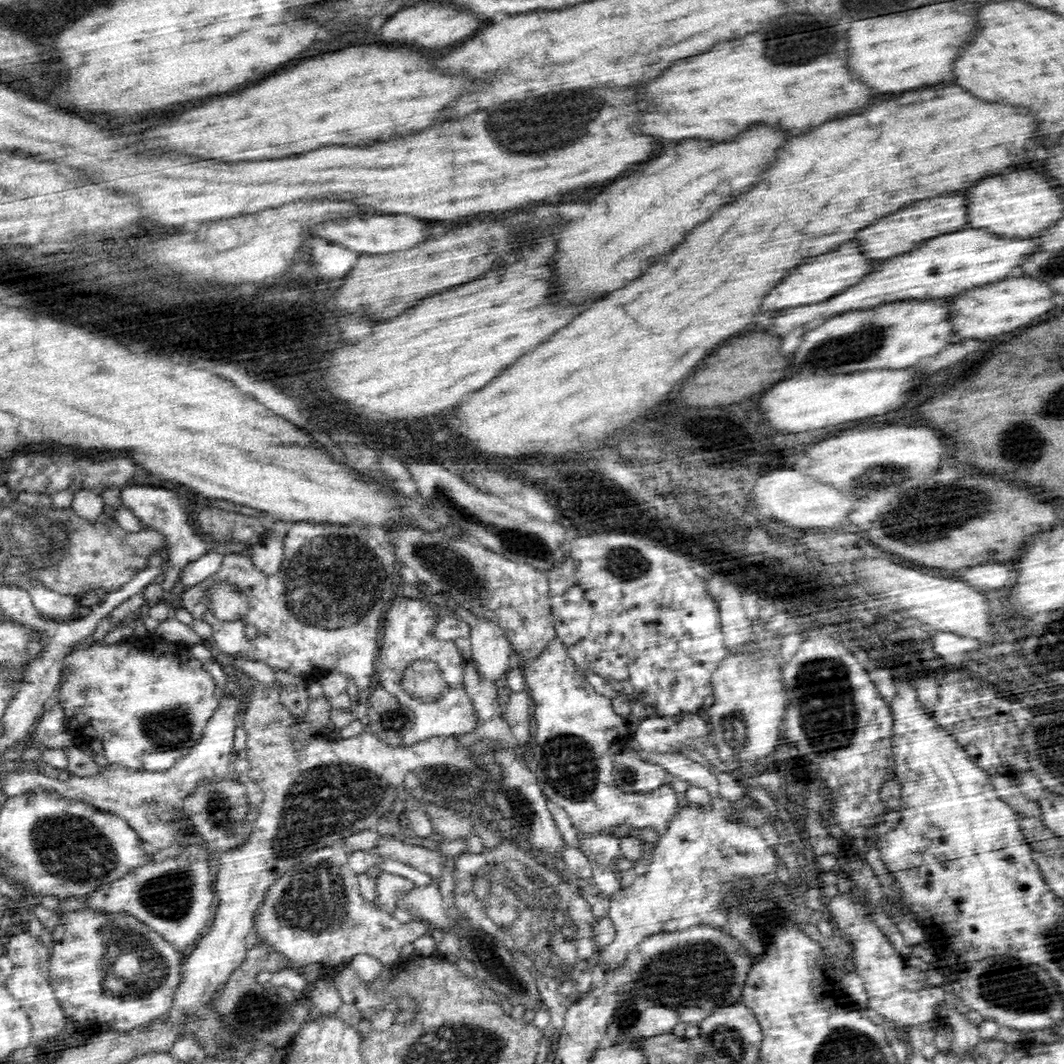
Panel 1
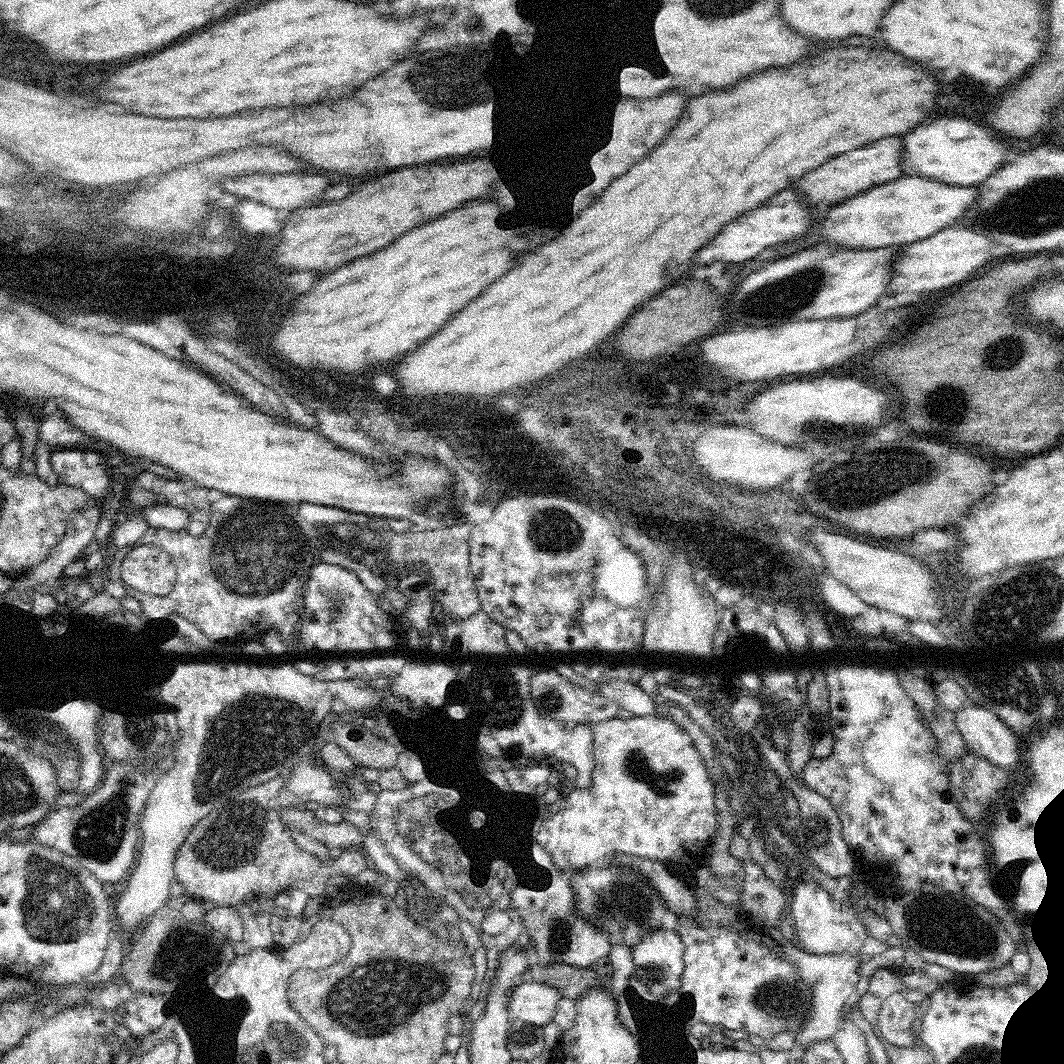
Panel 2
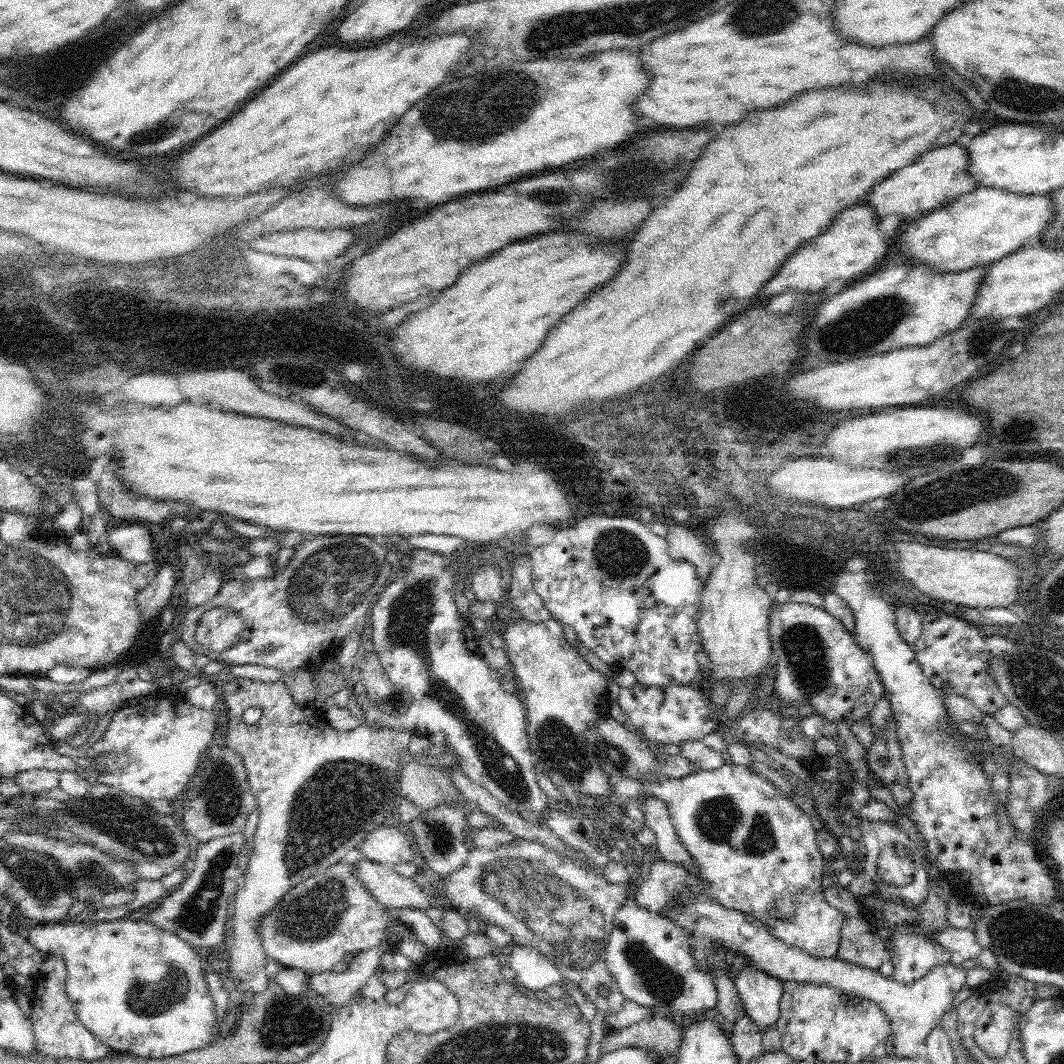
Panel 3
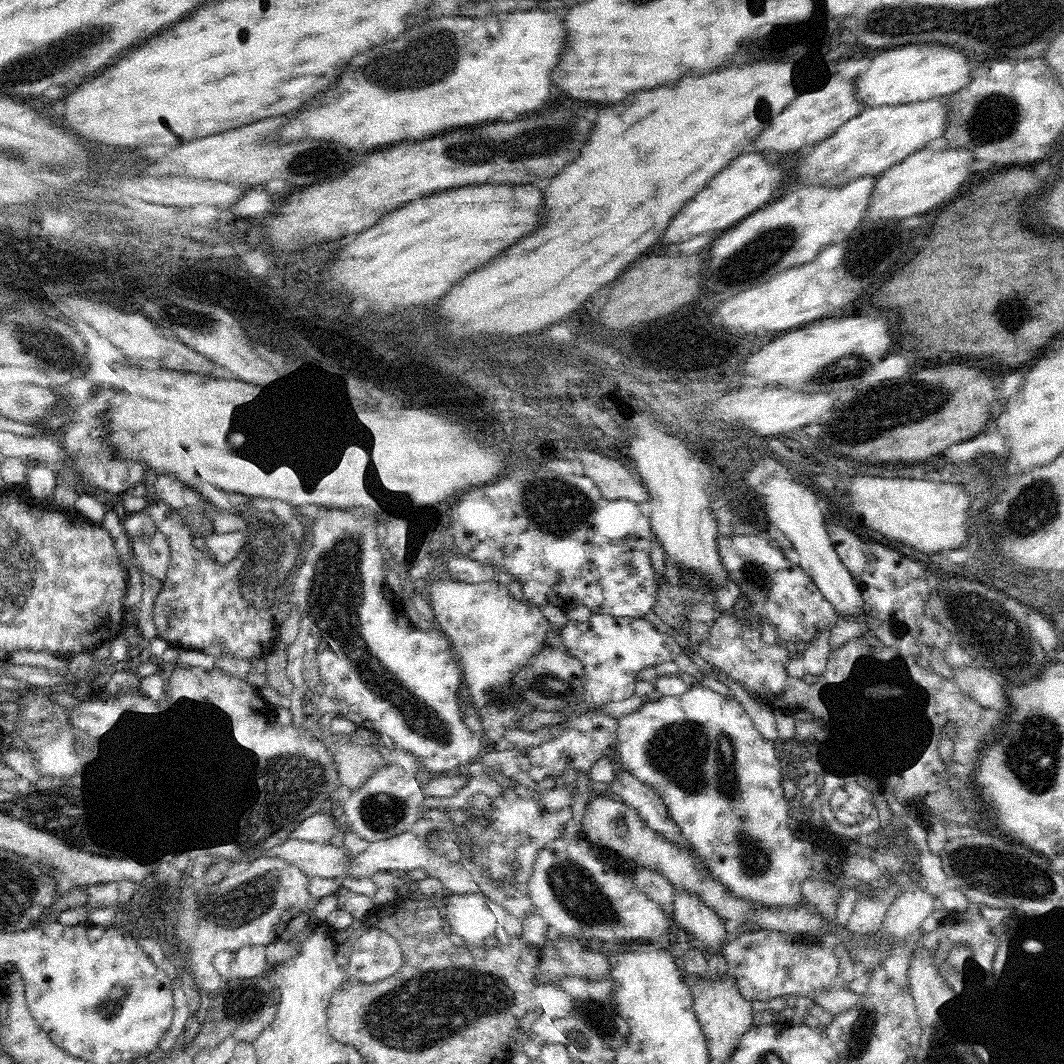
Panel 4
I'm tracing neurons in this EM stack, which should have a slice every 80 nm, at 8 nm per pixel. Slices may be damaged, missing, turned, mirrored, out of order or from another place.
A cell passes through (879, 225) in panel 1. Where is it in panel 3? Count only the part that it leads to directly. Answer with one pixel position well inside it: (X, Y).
(940, 176)

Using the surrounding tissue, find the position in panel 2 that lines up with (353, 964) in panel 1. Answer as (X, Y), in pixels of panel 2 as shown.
(282, 902)

